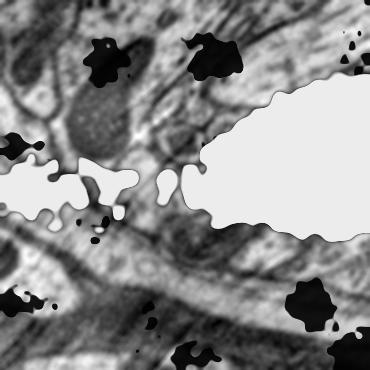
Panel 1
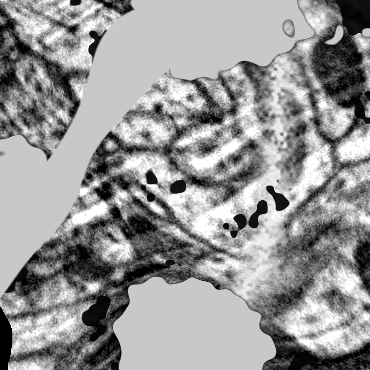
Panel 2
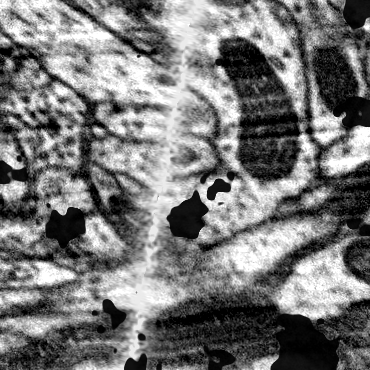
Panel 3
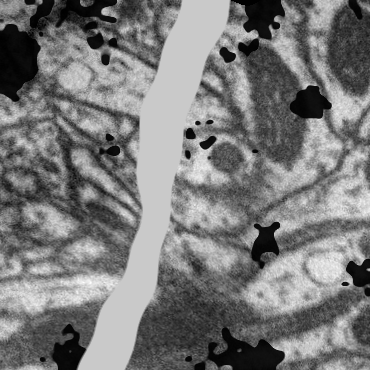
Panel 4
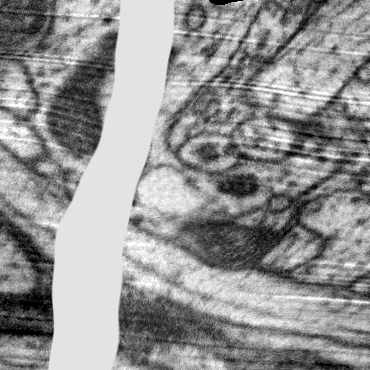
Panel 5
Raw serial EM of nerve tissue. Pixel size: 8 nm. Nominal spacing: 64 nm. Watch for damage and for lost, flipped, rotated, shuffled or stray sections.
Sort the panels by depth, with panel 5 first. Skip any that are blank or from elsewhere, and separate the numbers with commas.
5, 1, 3, 2, 4

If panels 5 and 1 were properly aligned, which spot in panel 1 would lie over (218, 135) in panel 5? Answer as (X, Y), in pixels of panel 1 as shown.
(194, 130)

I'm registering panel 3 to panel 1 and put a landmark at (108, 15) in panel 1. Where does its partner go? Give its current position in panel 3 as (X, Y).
(267, 18)

